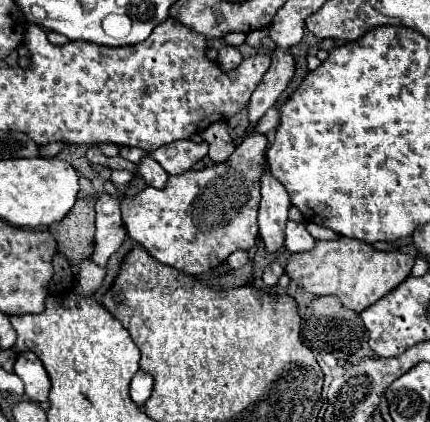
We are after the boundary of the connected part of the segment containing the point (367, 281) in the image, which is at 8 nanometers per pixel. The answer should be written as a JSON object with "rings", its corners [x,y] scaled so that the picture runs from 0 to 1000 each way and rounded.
{"rings":[[[791,559],[786,569],[735,569],[735,583],[726,592],[679,602],[660,645],[712,692],[730,701],[786,701],[800,730],[837,744],[893,706],[893,697],[912,692],[930,668],[940,668],[958,630],[963,611],[949,602],[884,597],[851,573]]]}

